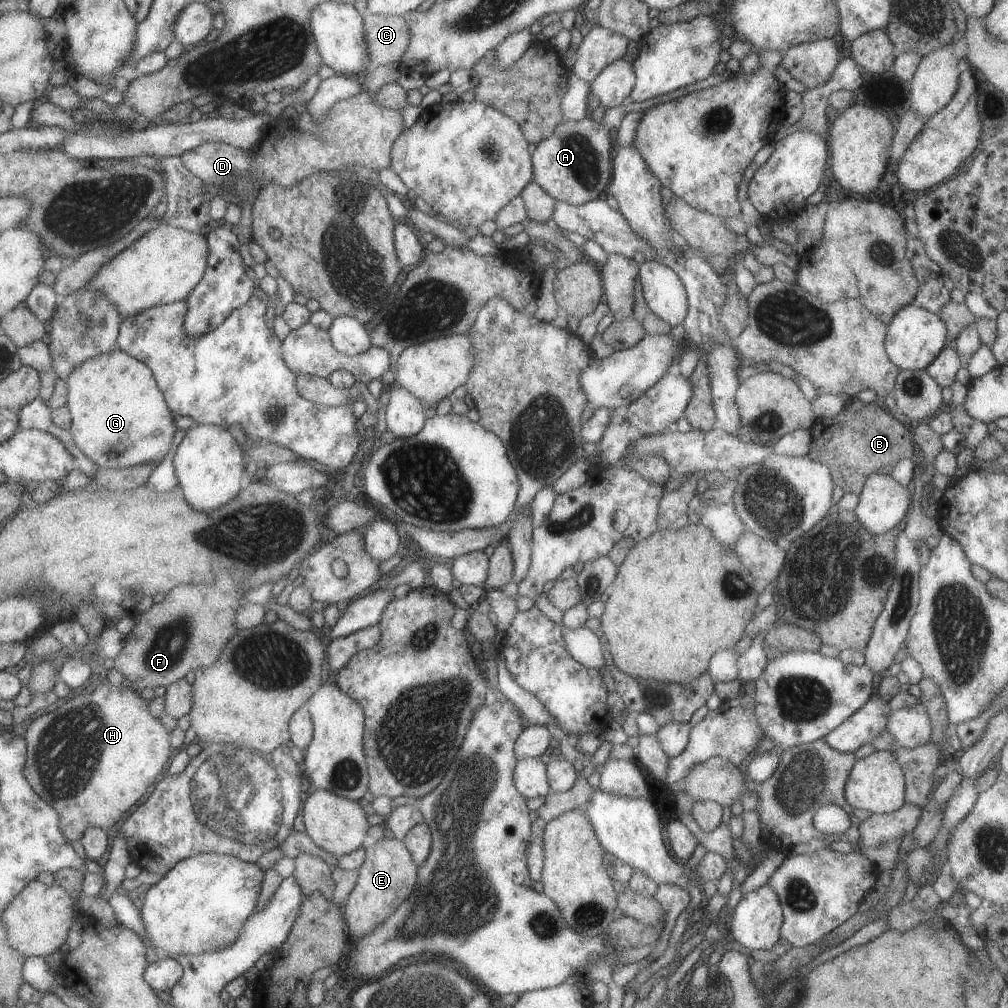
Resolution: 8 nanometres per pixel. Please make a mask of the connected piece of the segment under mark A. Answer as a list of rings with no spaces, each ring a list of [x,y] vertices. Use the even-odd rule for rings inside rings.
[[[589,115],[578,121],[564,120],[547,137],[531,146],[532,180],[555,201],[573,205],[592,201],[605,194],[611,176],[609,128]]]

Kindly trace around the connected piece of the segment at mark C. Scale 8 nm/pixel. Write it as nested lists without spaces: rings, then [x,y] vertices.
[[[367,12],[362,16],[364,26],[364,35],[367,56],[370,58],[370,64],[367,71],[387,63],[399,63],[401,55],[405,52],[406,46],[410,41],[410,30],[403,16],[397,15],[378,15]]]

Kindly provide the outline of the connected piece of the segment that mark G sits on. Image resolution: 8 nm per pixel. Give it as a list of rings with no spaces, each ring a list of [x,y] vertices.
[[[114,348],[72,366],[64,381],[71,438],[98,468],[161,462],[176,426],[153,373],[141,361]]]

